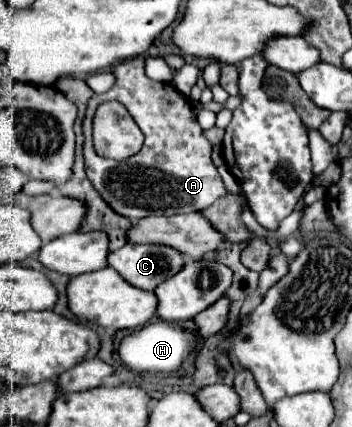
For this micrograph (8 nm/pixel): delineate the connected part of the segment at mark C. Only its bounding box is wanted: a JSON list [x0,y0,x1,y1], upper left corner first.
[108,243,184,291]

